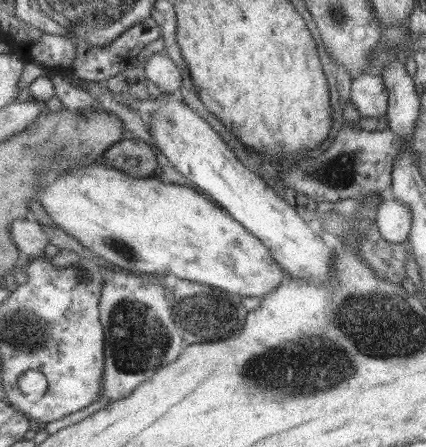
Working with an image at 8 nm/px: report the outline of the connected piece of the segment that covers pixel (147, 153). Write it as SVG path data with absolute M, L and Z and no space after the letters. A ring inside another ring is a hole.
M122 138L114 145L110 145L98 161L106 162L132 177L150 176L157 169L156 153L138 138Z

